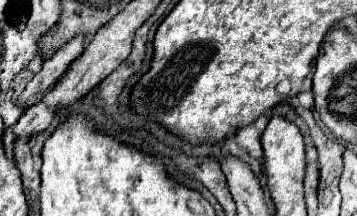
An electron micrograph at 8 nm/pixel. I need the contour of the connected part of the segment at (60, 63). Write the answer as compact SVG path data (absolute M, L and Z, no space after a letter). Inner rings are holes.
M78 35L72 41L68 41L62 49L58 49L50 59L44 61L42 69L34 75L34 79L26 85L24 93L18 97L18 101L28 101L30 97L38 95L38 93L46 93L48 87L52 87L54 83L58 83L60 75L68 71L70 63L84 51L86 45L86 35Z

